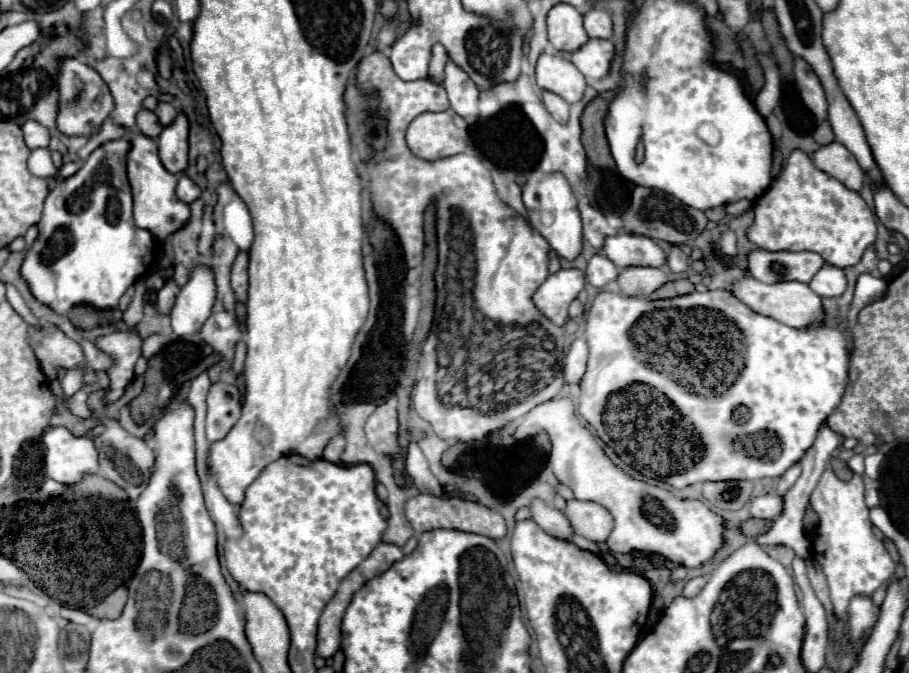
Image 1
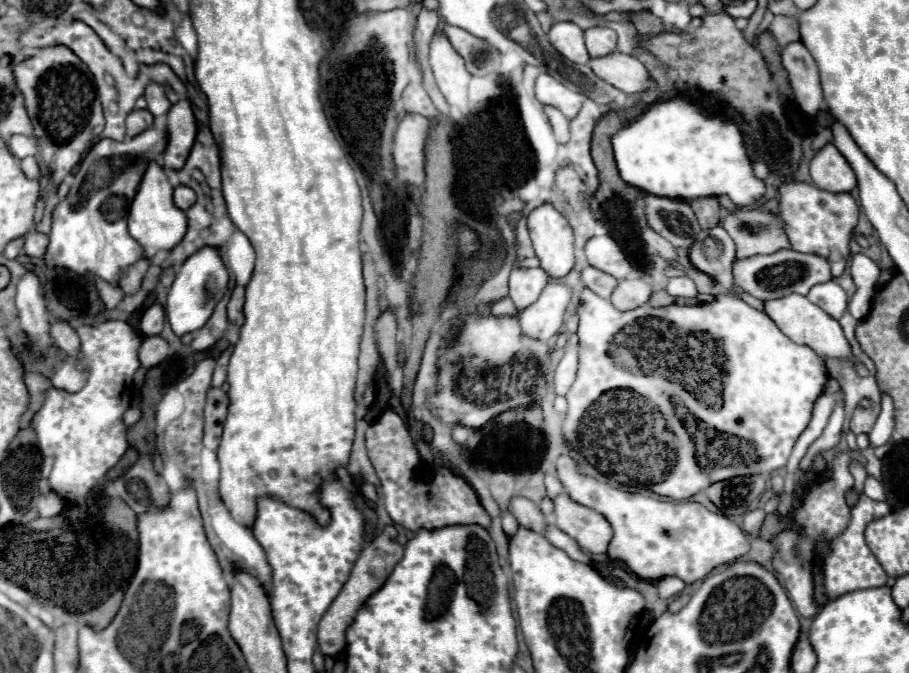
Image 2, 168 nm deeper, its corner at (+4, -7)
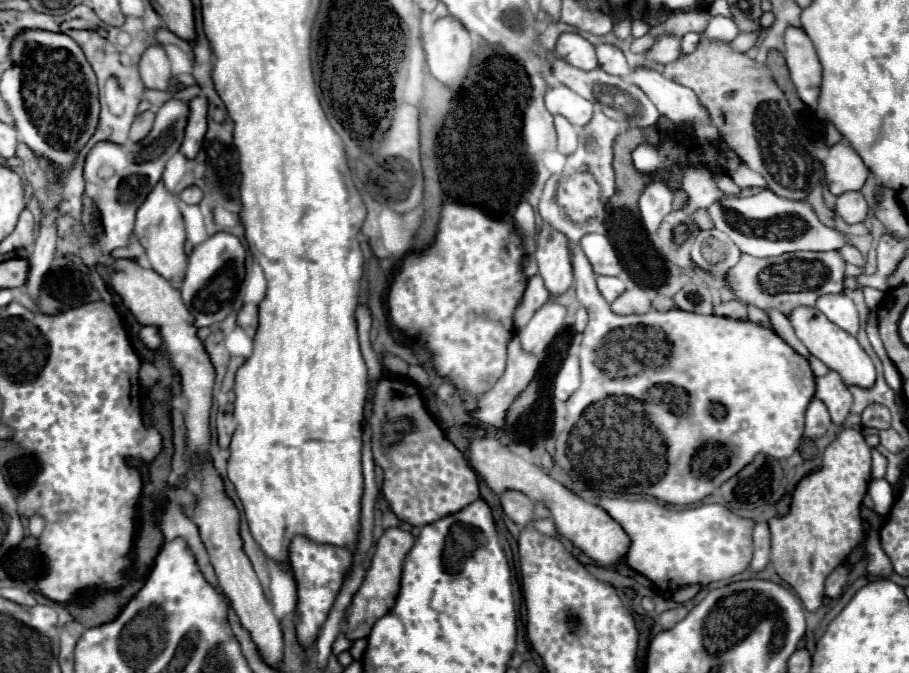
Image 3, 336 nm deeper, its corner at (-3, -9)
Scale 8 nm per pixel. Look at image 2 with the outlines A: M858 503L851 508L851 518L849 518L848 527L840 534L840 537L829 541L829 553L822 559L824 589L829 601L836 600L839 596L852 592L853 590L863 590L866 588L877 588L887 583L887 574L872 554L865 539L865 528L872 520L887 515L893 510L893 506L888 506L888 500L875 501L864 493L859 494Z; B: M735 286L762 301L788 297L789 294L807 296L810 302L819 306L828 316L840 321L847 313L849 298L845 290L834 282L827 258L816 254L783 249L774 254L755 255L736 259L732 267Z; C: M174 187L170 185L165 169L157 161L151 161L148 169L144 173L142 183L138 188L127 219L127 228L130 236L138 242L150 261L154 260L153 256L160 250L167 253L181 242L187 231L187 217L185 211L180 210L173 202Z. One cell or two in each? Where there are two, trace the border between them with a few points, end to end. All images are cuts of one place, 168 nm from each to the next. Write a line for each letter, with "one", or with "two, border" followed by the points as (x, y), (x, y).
A: one
B: two, border (832, 279), (817, 283), (807, 295)
C: one

